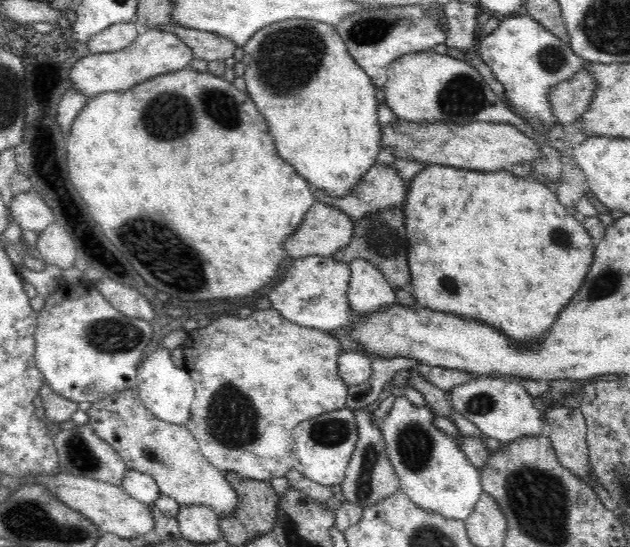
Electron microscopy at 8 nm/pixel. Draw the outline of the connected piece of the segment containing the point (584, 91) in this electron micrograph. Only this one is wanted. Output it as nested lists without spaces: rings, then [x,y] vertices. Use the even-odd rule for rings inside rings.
[[[583,68],[572,78],[554,85],[549,101],[557,122],[566,126],[581,118],[592,102],[596,89],[595,78]]]

